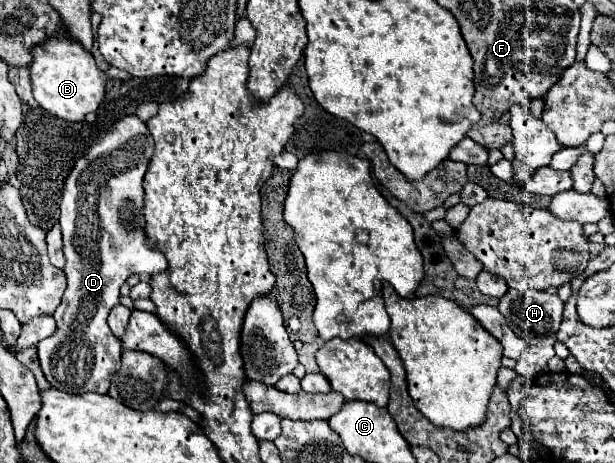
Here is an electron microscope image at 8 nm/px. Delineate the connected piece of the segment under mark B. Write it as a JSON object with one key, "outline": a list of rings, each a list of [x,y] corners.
{"outline":[[[48,38],[42,44],[32,48],[32,62],[30,62],[30,80],[32,80],[32,94],[40,108],[46,112],[68,120],[80,122],[86,114],[96,112],[100,102],[104,100],[106,80],[104,74],[90,52],[86,52],[78,42],[70,38]]]}

